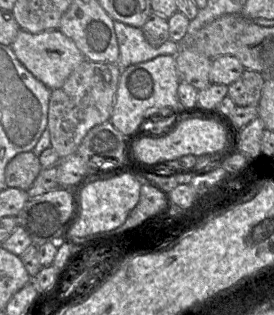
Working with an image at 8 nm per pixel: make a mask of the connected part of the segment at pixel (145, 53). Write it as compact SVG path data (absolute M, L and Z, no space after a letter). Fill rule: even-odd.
M113 21L119 46L117 66L120 73L130 65L146 62L160 55L176 56L180 51L180 44L172 40L164 42L159 47L153 47L146 41L141 28Z

